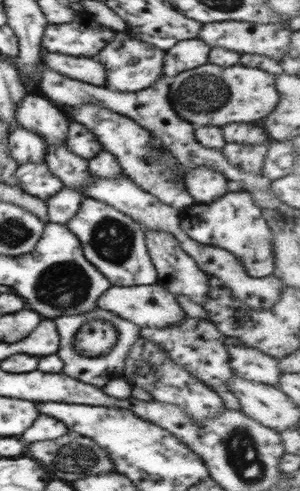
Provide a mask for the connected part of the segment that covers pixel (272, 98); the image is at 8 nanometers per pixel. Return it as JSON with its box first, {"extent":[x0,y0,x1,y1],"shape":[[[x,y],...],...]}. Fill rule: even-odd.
{"extent":[169,64,280,126],"shape":[[[204,64],[200,68],[178,73],[169,80],[170,102],[178,116],[194,125],[224,126],[228,122],[254,122],[268,116],[280,100],[276,77],[260,68],[220,68],[216,64]]]}

